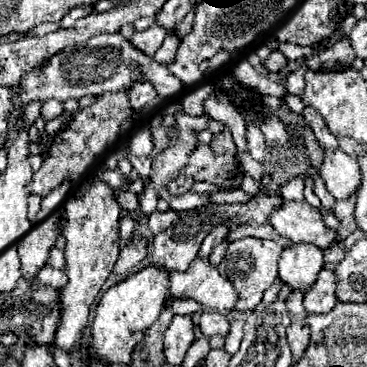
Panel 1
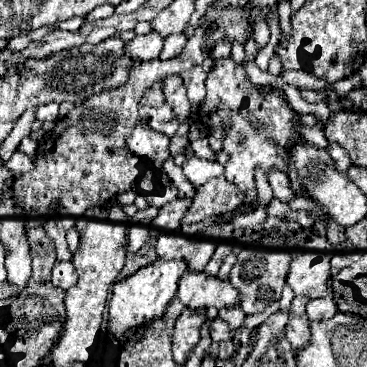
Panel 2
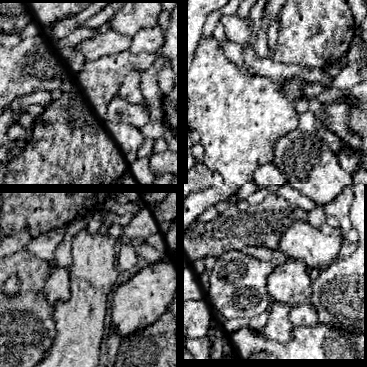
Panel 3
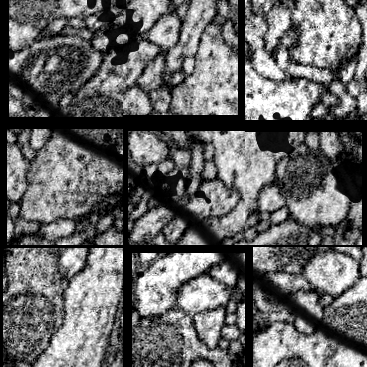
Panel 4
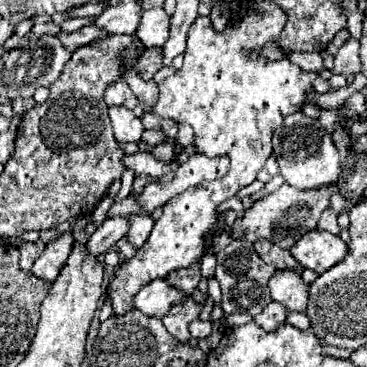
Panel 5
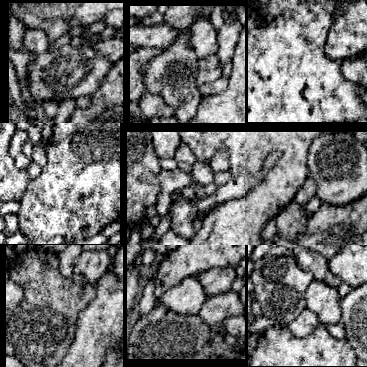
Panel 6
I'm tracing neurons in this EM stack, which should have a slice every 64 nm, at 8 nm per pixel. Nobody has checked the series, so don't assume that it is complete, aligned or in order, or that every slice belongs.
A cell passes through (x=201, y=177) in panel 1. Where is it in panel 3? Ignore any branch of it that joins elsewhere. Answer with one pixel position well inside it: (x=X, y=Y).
(x=199, y=183)

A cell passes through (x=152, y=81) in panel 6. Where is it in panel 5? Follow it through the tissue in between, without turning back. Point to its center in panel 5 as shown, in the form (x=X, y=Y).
(x=148, y=92)

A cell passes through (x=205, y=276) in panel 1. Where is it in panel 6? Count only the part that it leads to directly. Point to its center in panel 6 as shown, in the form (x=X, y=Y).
(x=187, y=299)

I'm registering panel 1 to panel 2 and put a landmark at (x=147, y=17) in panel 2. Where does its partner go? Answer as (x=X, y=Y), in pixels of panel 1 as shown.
(x=140, y=14)

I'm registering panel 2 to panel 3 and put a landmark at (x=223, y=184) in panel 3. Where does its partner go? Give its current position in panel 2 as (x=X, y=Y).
(x=249, y=200)

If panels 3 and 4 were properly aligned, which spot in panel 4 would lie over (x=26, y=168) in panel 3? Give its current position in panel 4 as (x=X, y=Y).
(x=48, y=159)

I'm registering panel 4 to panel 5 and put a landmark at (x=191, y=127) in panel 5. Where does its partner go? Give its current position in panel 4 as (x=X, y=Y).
(x=210, y=149)

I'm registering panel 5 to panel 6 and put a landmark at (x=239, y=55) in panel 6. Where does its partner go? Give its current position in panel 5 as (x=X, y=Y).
(x=193, y=40)

